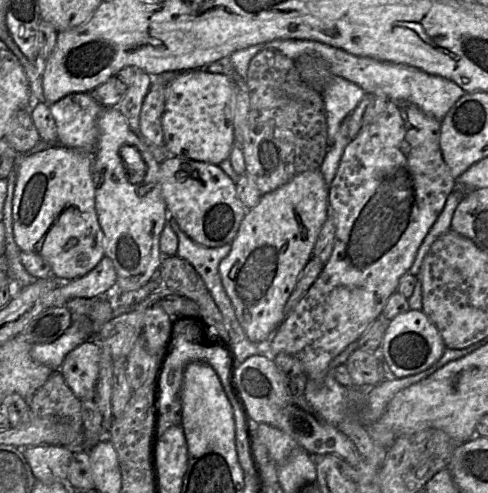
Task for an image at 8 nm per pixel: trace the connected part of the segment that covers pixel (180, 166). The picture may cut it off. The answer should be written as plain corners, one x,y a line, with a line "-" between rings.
174,156
168,157
160,163
159,172
162,196
169,214
168,222
174,219
190,239
205,247
214,248
232,243
247,209
237,196
236,183
219,165

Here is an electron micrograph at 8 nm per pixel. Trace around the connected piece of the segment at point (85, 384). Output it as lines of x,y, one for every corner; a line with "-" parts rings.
87,340
72,350
59,369
65,382
79,399
96,389
99,373
100,345

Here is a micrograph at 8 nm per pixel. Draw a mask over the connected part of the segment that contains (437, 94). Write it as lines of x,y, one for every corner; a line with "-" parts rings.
285,39
273,40
264,44
264,49
276,49
295,61
304,54
317,54
328,63
332,75
343,77
355,83
367,95
378,95
388,101
405,101
414,104
424,113
437,120
442,120
456,101
466,93
449,79
431,75
407,65
356,56
315,40

